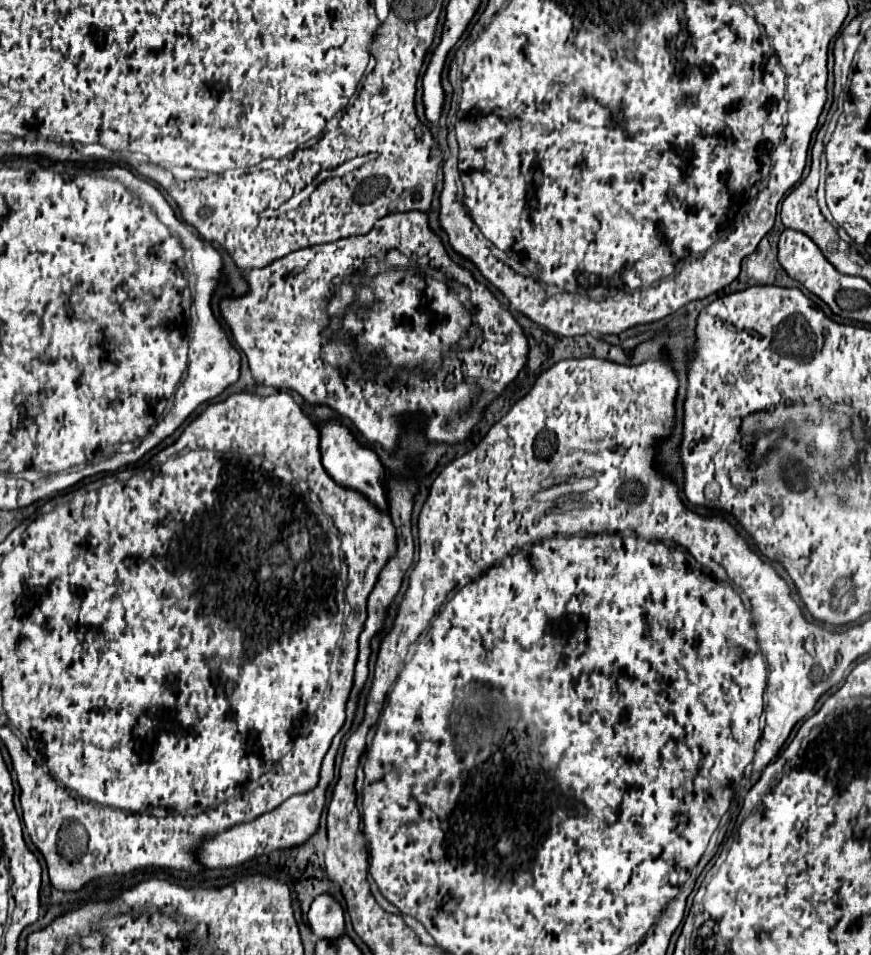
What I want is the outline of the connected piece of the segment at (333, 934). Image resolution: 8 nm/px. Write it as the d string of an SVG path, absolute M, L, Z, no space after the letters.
M329 892L317 896L309 910L309 926L317 938L337 938L345 932L343 908Z

